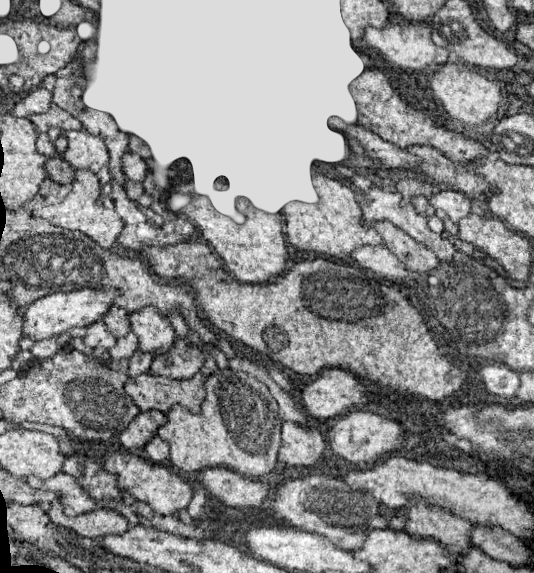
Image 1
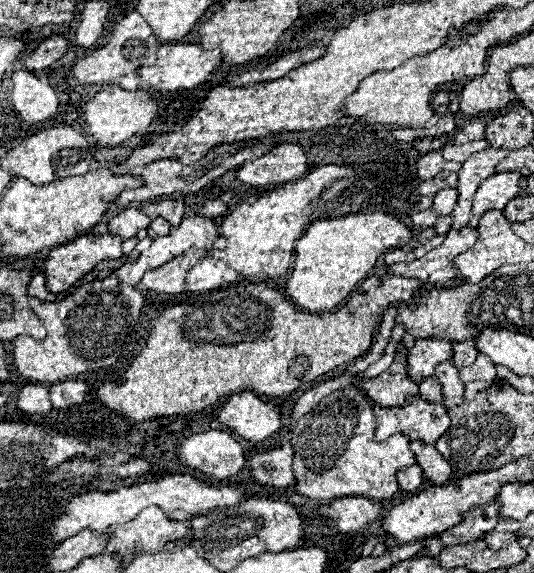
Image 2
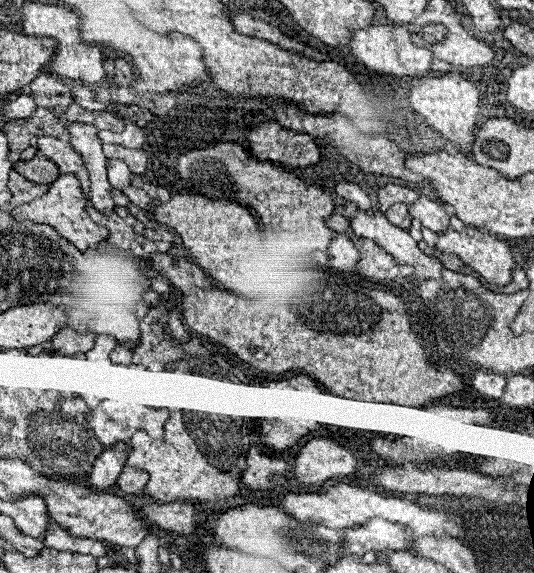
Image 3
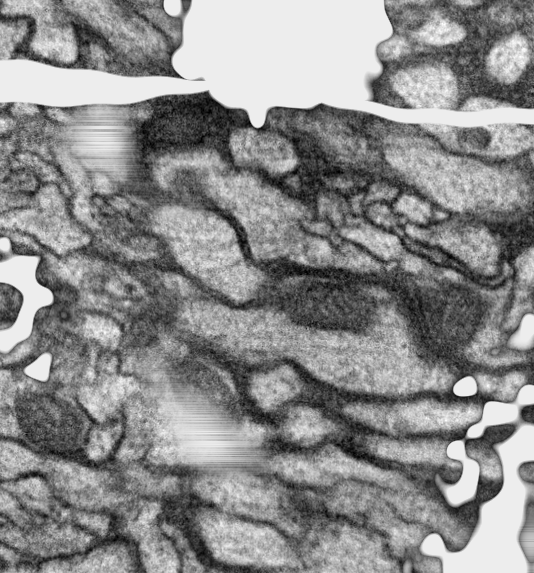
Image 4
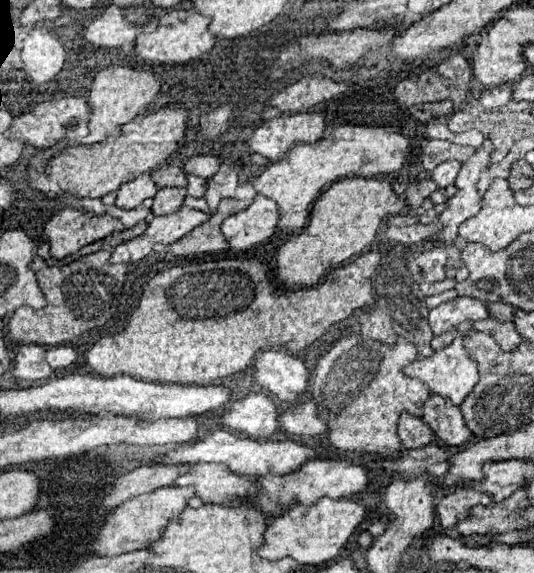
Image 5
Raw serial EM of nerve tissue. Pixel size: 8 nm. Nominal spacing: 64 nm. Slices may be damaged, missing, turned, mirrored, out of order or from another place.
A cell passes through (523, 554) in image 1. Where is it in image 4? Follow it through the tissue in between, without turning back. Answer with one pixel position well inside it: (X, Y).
(430, 512)

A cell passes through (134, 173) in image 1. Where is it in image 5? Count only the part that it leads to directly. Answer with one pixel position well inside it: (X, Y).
(444, 175)

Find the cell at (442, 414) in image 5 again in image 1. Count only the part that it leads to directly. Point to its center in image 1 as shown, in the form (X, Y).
(144, 427)

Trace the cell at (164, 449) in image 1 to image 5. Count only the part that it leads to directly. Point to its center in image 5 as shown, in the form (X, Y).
(413, 434)

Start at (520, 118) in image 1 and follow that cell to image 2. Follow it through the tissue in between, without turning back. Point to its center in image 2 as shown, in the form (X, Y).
(59, 153)

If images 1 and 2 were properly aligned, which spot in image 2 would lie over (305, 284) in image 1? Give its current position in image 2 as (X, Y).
(273, 310)

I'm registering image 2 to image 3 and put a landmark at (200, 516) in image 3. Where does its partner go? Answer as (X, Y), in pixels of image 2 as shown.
(340, 511)

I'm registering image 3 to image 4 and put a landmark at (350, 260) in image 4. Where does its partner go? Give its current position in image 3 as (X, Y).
(367, 261)

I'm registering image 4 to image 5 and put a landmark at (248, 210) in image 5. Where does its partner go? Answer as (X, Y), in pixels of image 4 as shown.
(304, 231)

